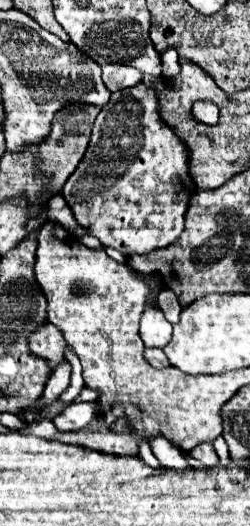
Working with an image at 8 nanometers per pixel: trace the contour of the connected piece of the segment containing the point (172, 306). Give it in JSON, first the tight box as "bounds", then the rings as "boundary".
{"bounds":[159,290,181,324],"boundary":[[[161,290],[161,292],[159,292],[159,306],[161,306],[161,312],[165,314],[165,318],[167,318],[171,324],[177,324],[177,322],[179,322],[181,306],[179,306],[179,302],[177,302],[177,296],[175,296],[171,290]]]}

